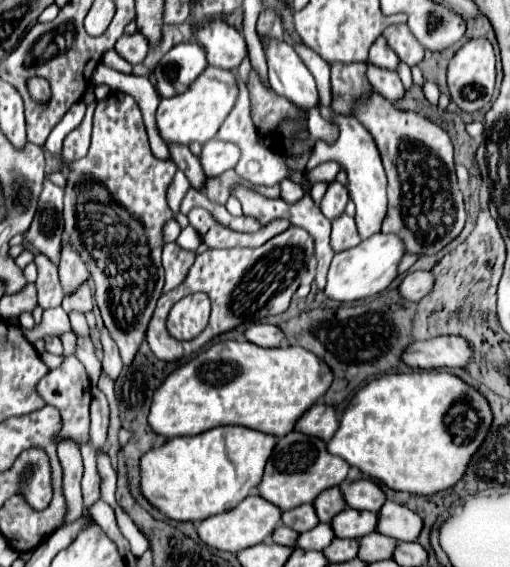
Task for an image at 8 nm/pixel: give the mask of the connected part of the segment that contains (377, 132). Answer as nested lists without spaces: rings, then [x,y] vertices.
[[[376,92],[364,104],[356,104],[354,116],[372,134],[388,176],[388,214],[382,232],[400,236],[408,254],[432,256],[440,252],[466,224],[464,196],[458,190],[448,134],[420,114],[398,110]]]

